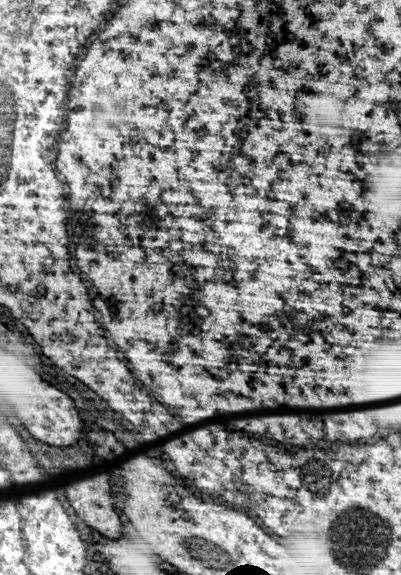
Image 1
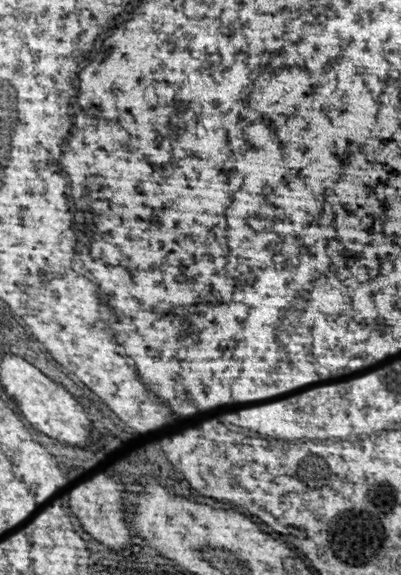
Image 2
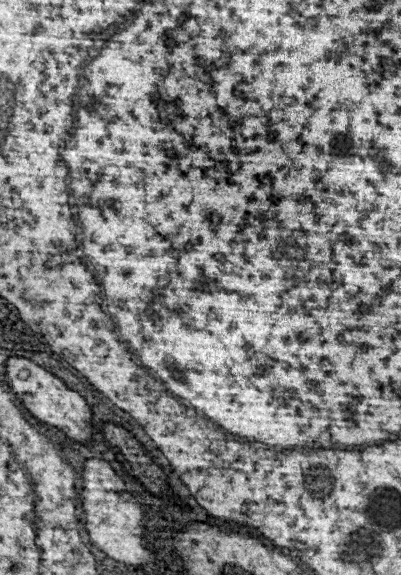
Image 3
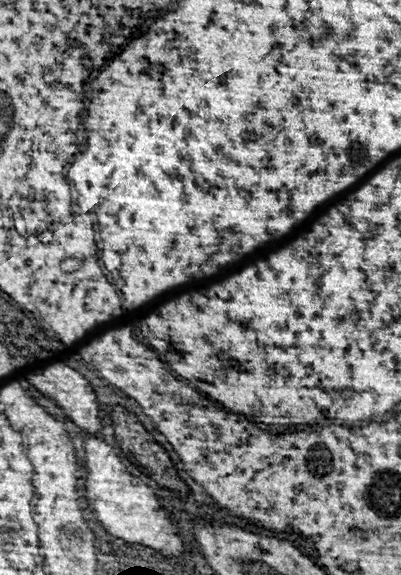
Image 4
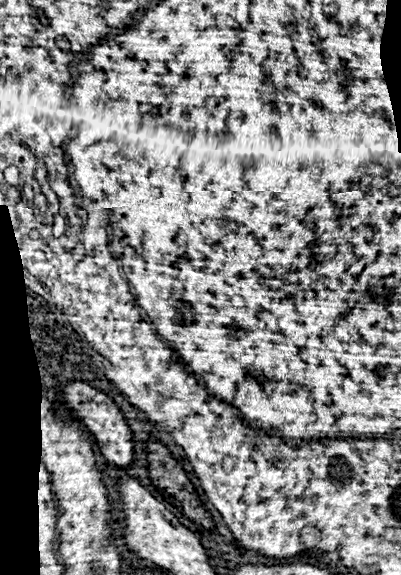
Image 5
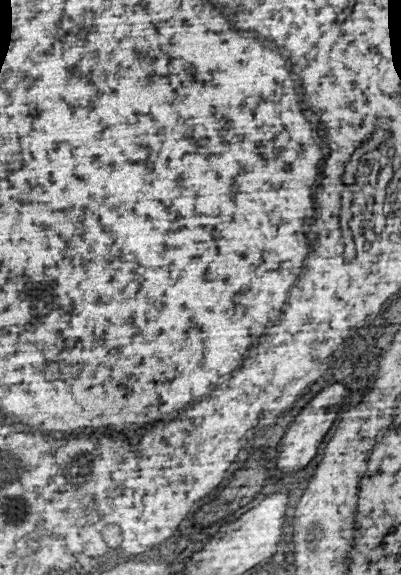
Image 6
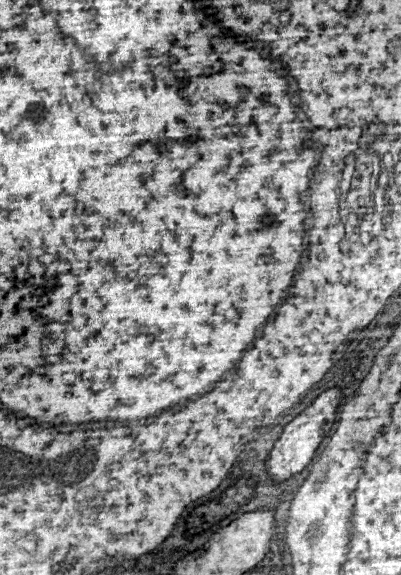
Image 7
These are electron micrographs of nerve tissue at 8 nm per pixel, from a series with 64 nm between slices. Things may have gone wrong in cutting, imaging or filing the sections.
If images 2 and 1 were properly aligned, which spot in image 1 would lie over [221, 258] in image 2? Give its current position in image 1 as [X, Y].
[217, 251]

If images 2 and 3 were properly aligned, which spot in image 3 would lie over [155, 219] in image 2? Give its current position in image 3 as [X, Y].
[150, 208]

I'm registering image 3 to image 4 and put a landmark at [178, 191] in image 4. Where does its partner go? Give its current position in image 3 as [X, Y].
[160, 180]

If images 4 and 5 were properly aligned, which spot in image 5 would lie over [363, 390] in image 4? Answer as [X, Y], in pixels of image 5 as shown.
[383, 412]

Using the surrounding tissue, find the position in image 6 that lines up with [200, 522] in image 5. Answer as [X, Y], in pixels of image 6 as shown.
[218, 514]

